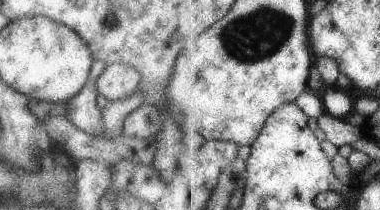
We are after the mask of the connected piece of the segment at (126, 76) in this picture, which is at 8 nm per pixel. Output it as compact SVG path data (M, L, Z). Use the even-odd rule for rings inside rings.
M108 63L95 80L97 94L112 102L127 97L139 84L139 72L126 63Z

